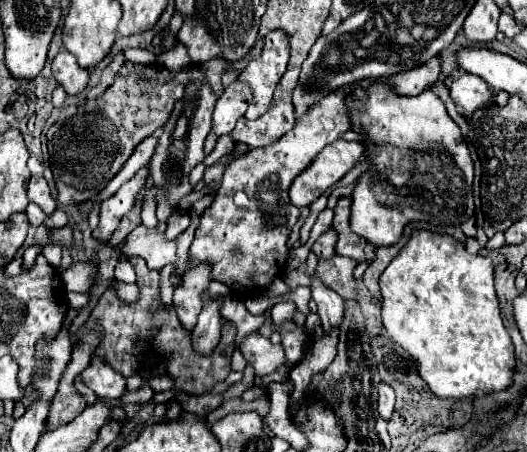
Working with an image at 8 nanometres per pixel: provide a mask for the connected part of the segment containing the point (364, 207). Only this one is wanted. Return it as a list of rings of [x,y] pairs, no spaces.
[[[375,83],[371,89],[353,89],[347,95],[347,107],[351,113],[353,131],[363,133],[371,139],[367,147],[377,153],[371,155],[371,165],[363,173],[353,191],[351,205],[351,229],[355,235],[367,239],[375,247],[395,245],[405,225],[411,221],[427,221],[435,225],[455,225],[459,227],[469,217],[475,215],[473,205],[473,161],[469,149],[463,141],[459,125],[447,115],[443,101],[429,89],[417,97],[393,95],[383,83]]]

